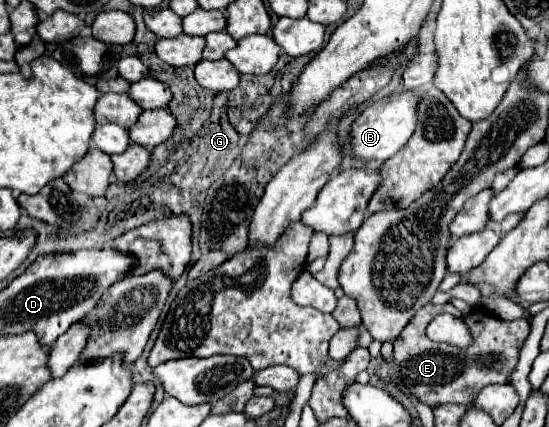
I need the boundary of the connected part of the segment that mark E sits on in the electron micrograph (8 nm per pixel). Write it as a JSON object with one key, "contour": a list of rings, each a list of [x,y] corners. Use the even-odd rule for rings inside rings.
{"contour":[[[450,303],[446,305],[424,305],[418,309],[418,313],[412,317],[412,321],[404,327],[400,337],[394,341],[394,351],[392,351],[392,361],[382,361],[376,369],[376,375],[384,383],[396,385],[396,367],[400,381],[408,387],[410,395],[416,397],[418,401],[426,403],[428,407],[438,407],[444,403],[460,403],[460,405],[470,405],[476,397],[476,393],[484,385],[492,383],[508,383],[508,373],[514,369],[520,347],[524,339],[528,337],[530,323],[526,319],[516,319],[516,321],[504,321],[494,317],[488,311],[482,311],[480,307],[474,307],[470,315],[466,315],[466,325],[472,331],[474,343],[468,349],[456,349],[446,343],[434,343],[426,337],[426,325],[430,319],[434,319],[440,313],[452,313],[462,317],[462,313],[452,307]]]}

